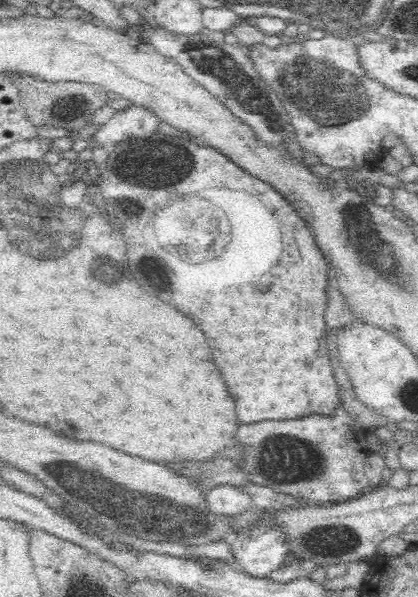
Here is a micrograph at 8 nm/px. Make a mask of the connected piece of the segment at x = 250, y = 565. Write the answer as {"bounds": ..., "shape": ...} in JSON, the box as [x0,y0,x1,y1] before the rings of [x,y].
{"bounds":[229,527,289,579],"shape":[[[261,527],[238,534],[229,544],[229,551],[236,568],[258,579],[270,578],[289,561],[283,537]]]}

